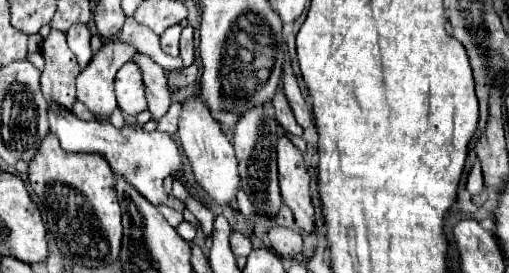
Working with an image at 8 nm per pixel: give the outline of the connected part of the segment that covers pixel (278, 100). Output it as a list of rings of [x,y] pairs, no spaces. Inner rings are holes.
[[[277,90],[275,96],[273,96],[273,108],[275,108],[275,118],[277,118],[277,122],[279,122],[283,128],[287,128],[293,136],[303,136],[303,128],[295,122],[293,112],[291,112],[291,108],[289,108],[289,102],[287,102],[287,98],[285,98],[285,94],[283,94],[281,90]]]

